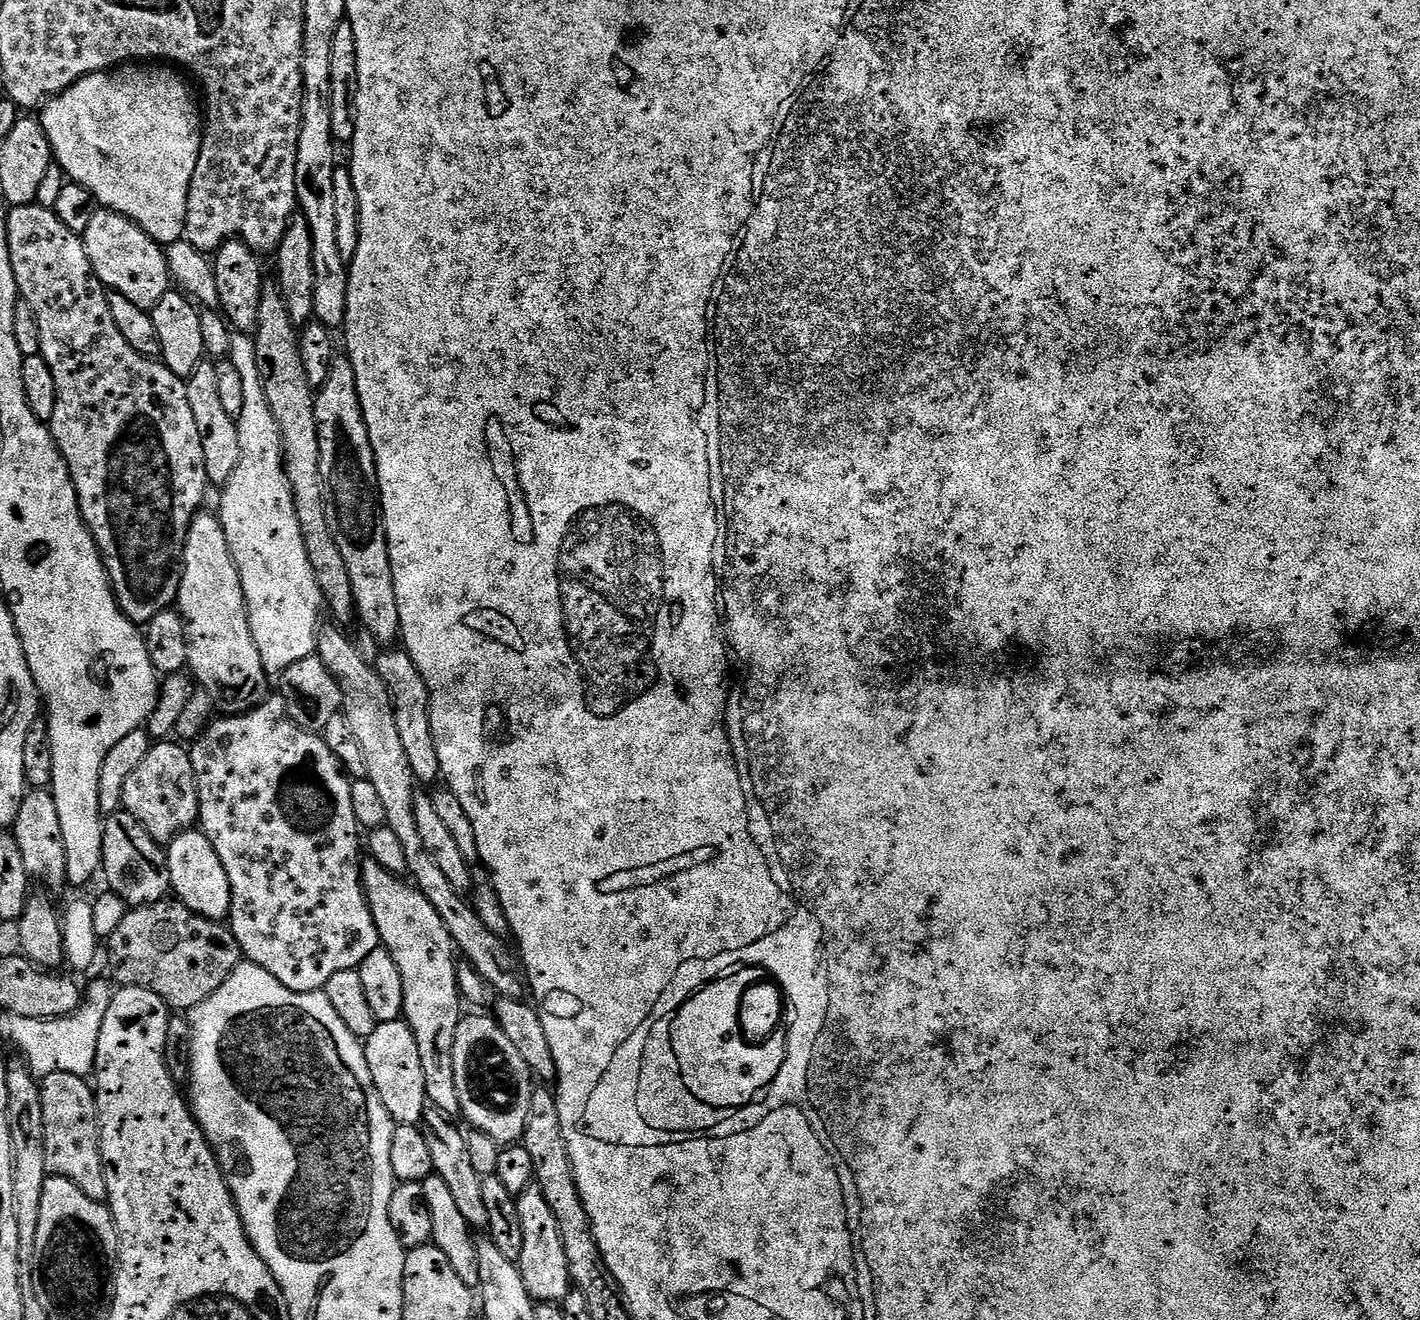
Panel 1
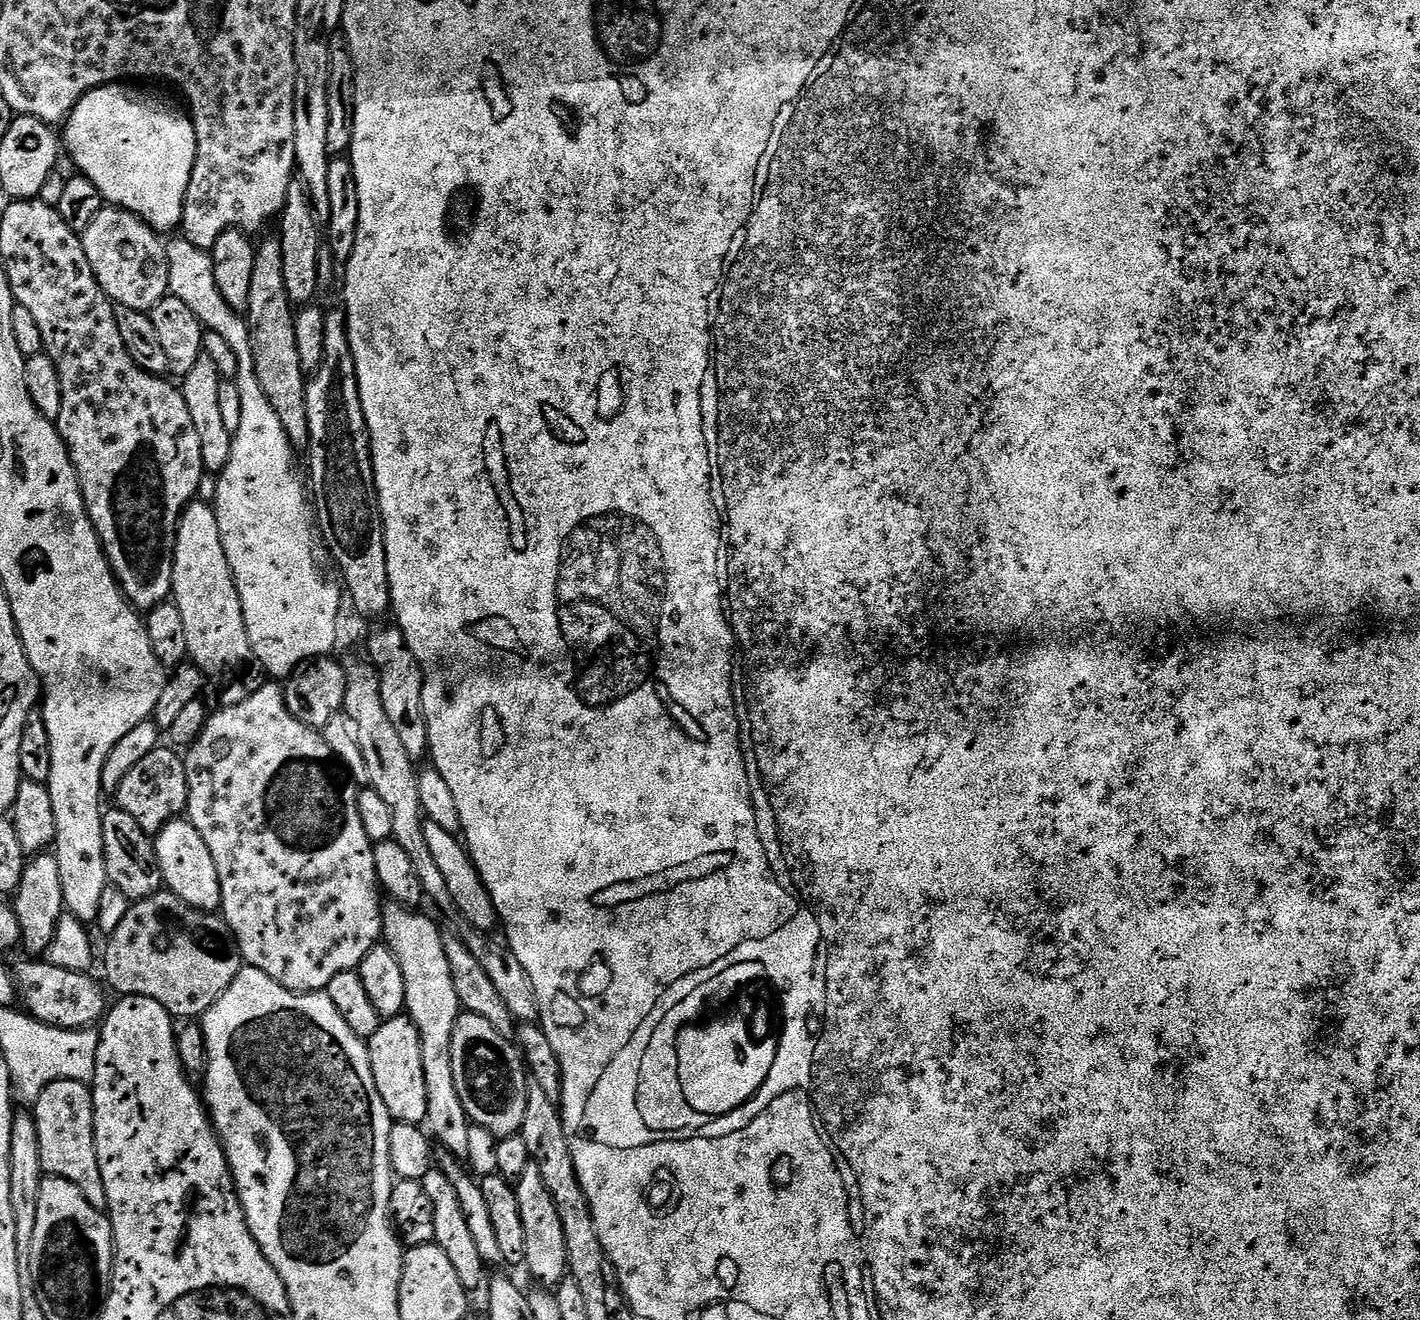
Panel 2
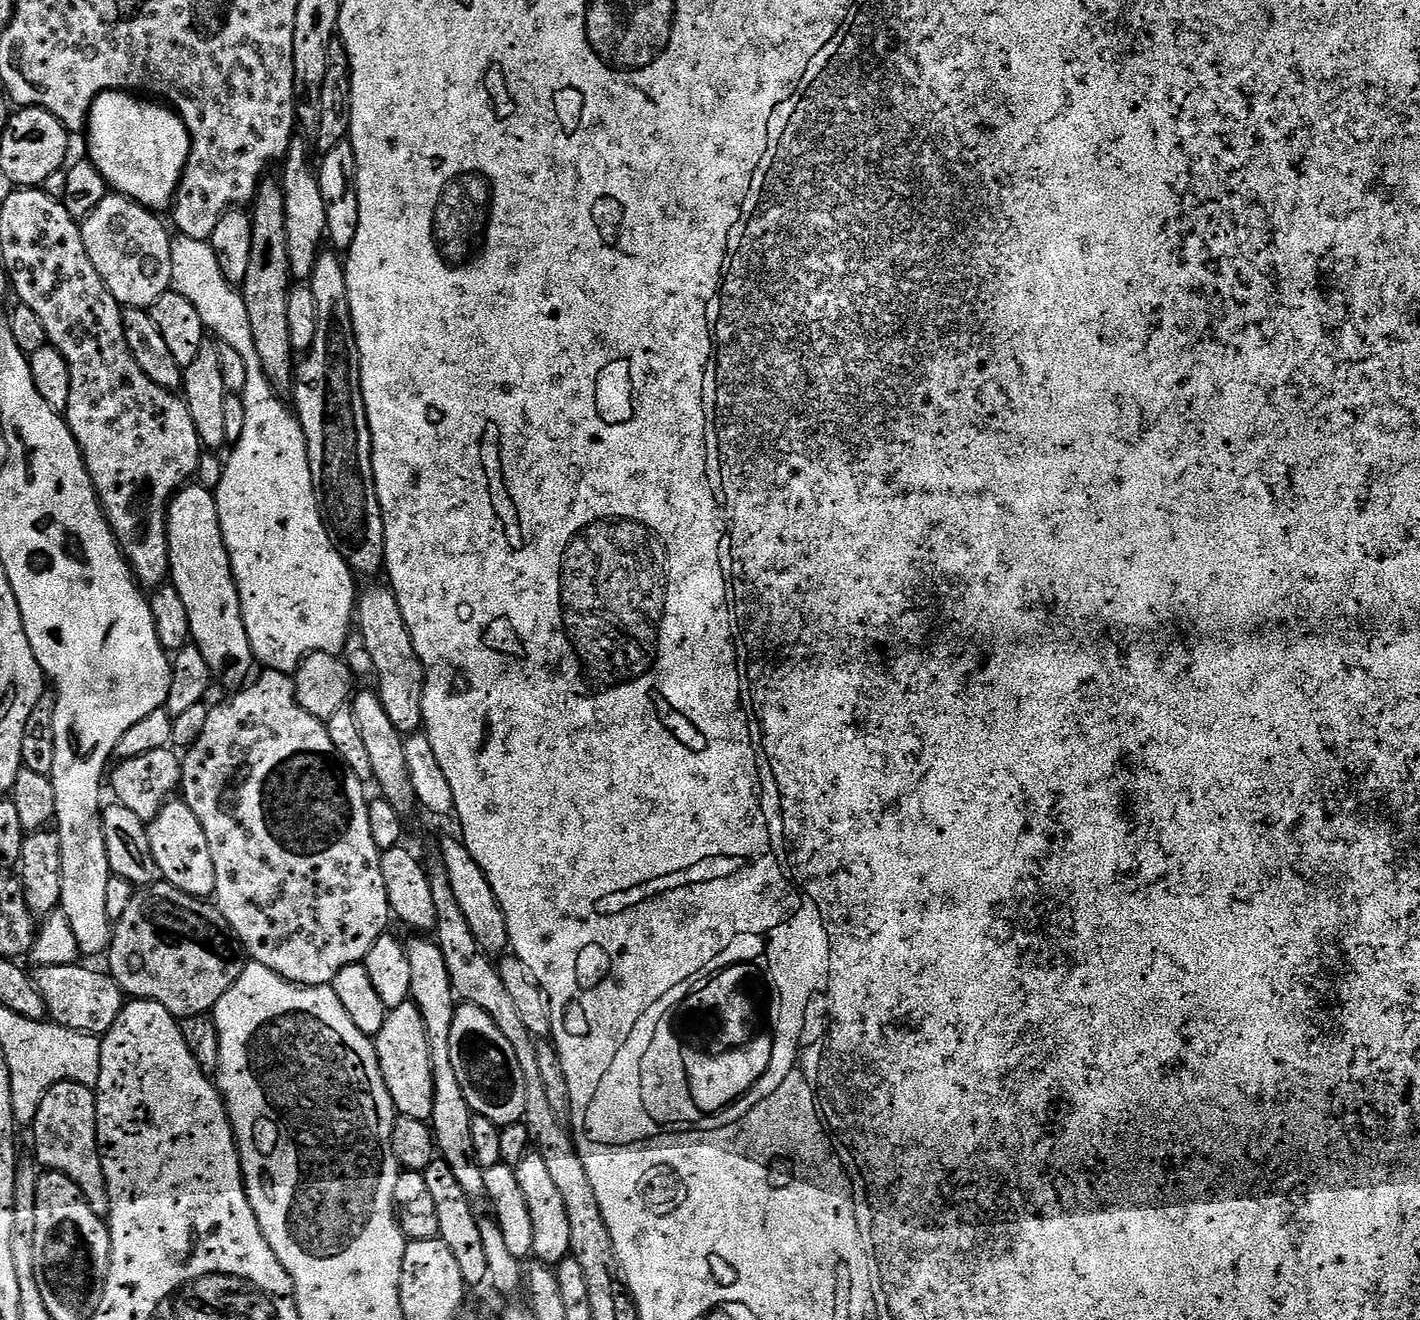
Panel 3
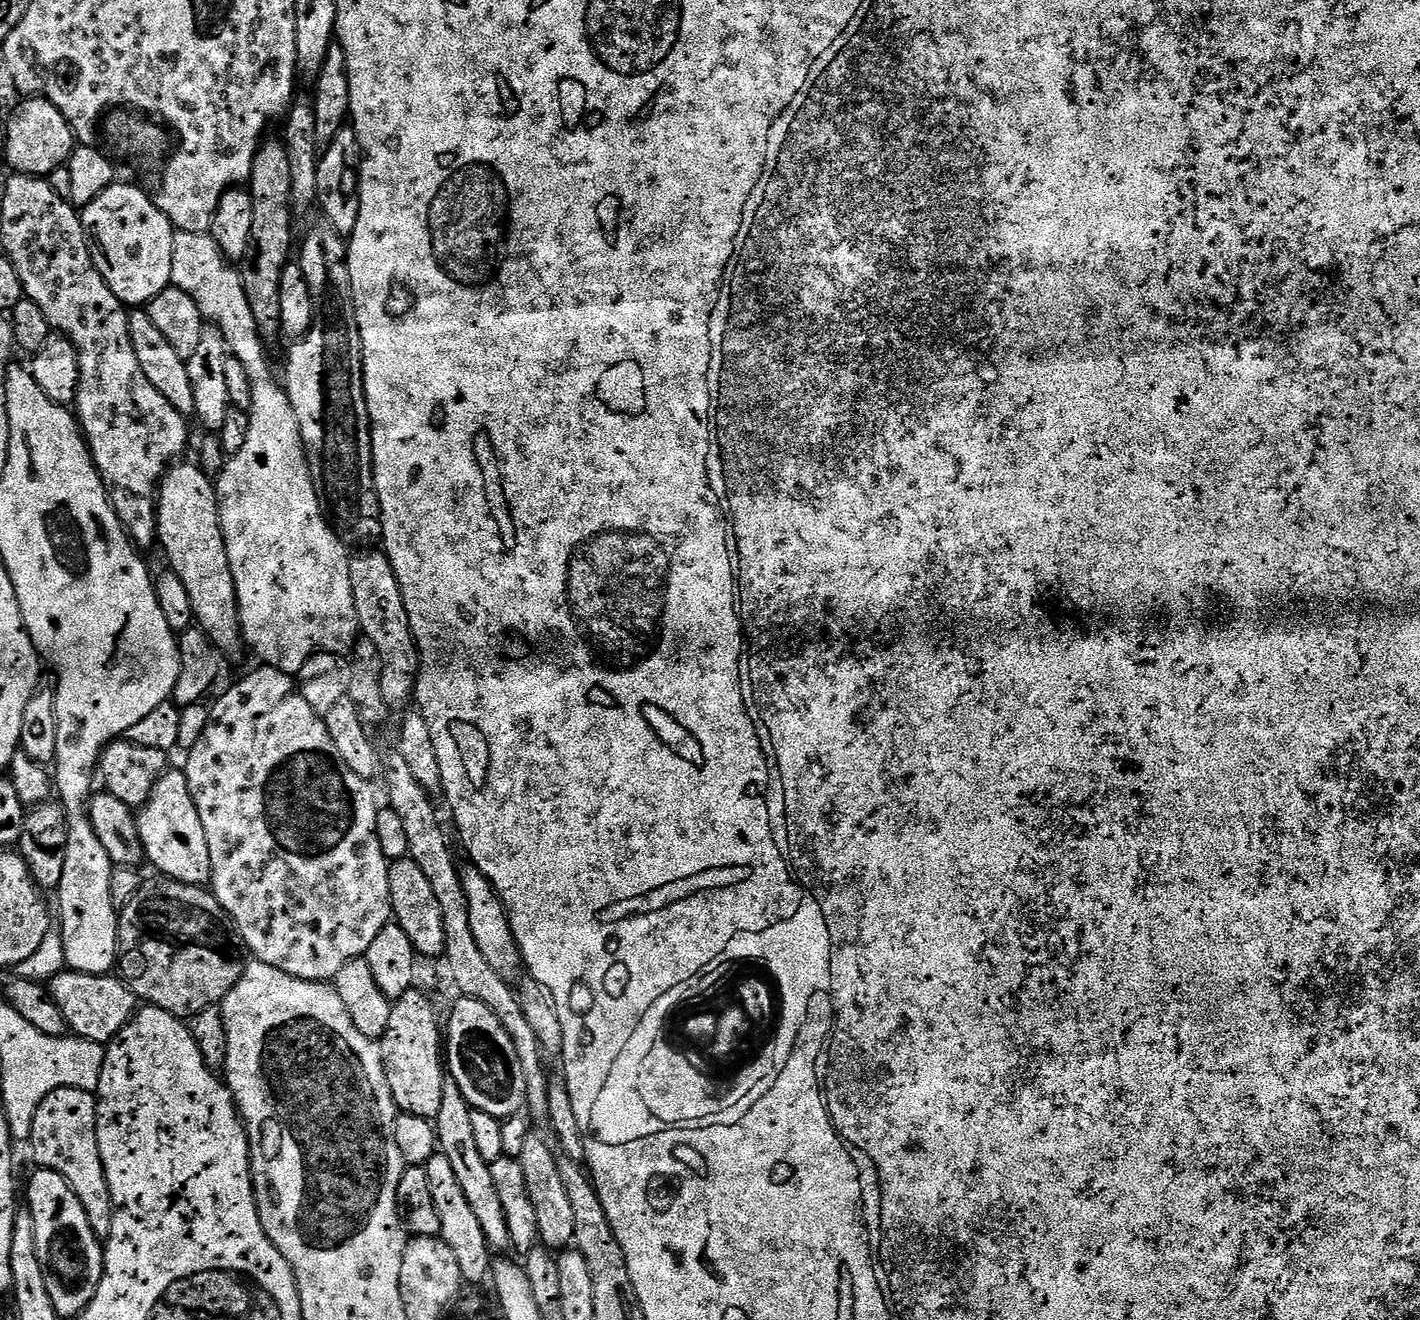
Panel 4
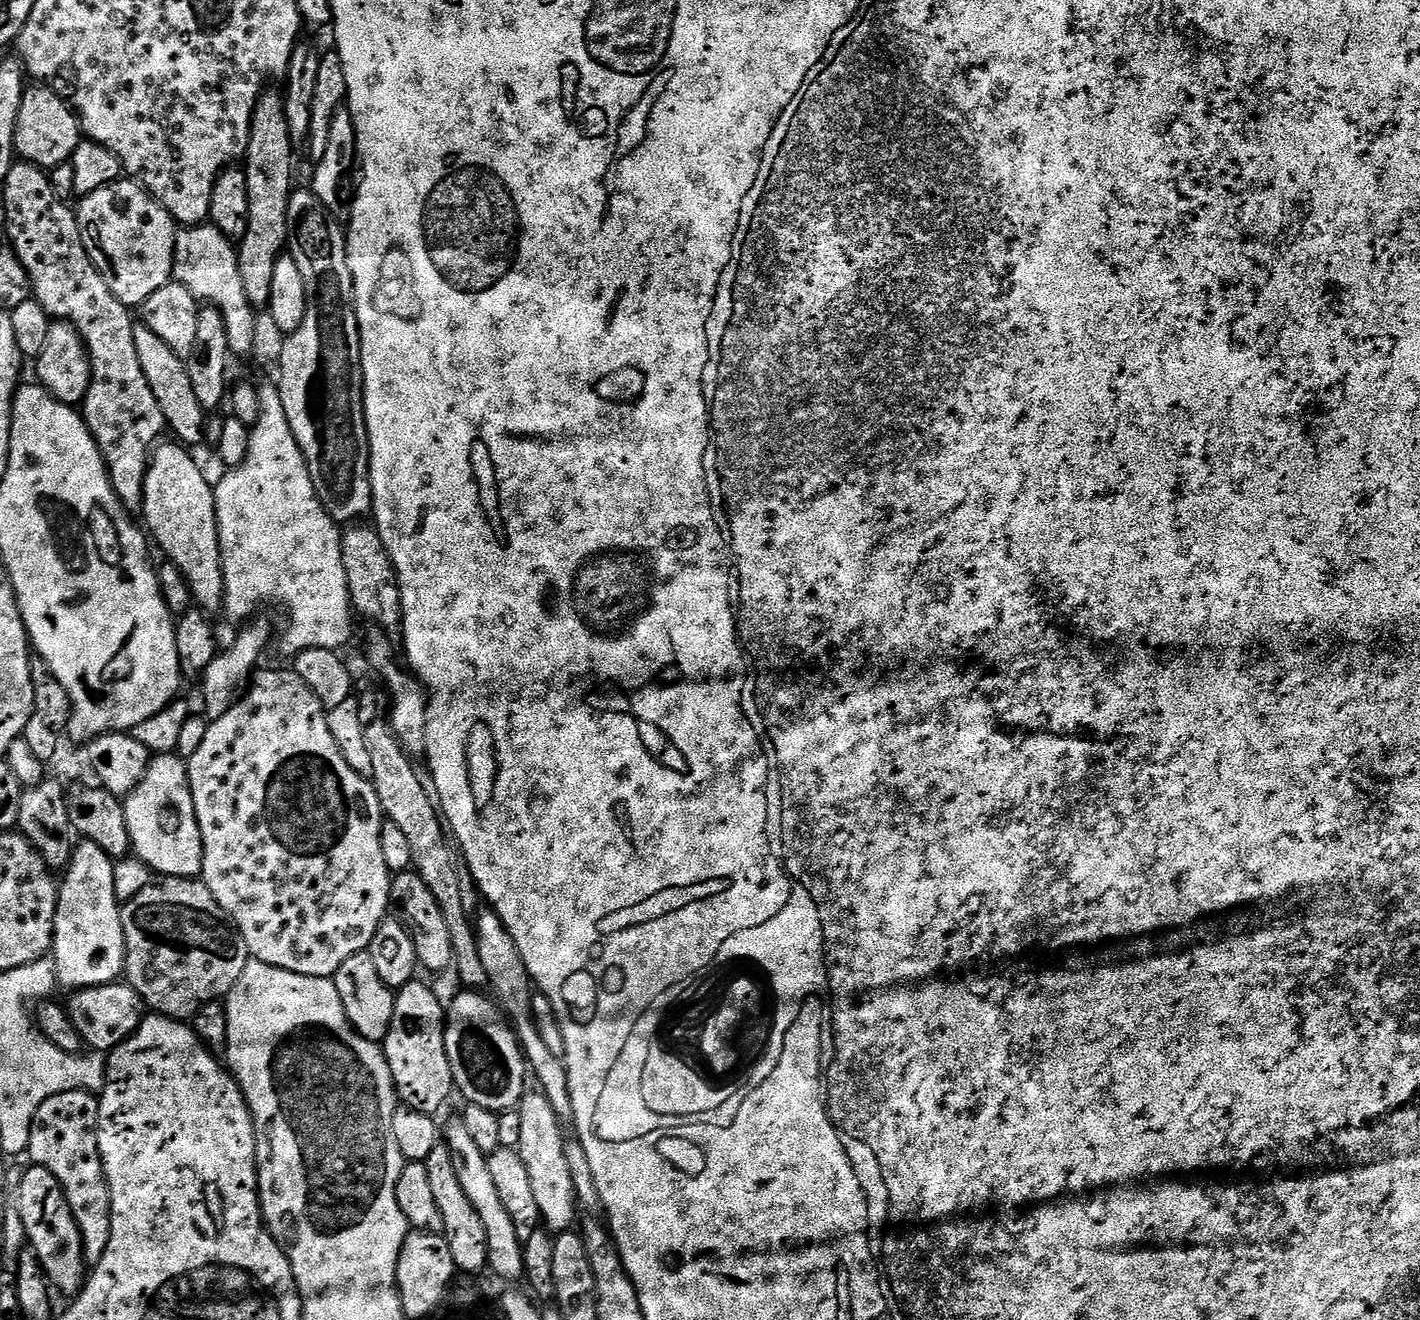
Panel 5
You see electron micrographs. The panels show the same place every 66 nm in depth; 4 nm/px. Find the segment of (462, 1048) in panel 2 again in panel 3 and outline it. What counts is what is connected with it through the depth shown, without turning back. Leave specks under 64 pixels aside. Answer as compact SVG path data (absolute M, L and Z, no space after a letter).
M461 1003L454 1014L454 1022L450 1026L450 1063L454 1065L454 1074L462 1085L462 1094L466 1094L466 1102L477 1116L490 1118L490 1122L501 1126L519 1124L526 1114L526 1078L522 1074L522 1066L518 1066L518 1057L514 1055L514 1046L494 1026L494 1018L486 1014L486 1010L478 1010L478 1006Z

